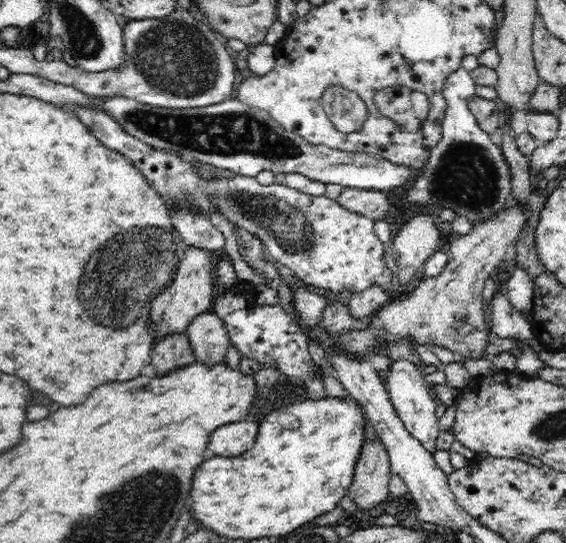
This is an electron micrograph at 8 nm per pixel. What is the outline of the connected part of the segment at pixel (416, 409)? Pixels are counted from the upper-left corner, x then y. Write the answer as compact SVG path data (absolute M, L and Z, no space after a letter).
M401 359L389 364L388 370L386 370L386 378L384 378L384 386L398 418L403 422L410 435L432 455L437 450L436 441L441 429L439 418L436 417L438 400L431 395L427 387L427 377L428 374L424 368L411 363L409 360Z

